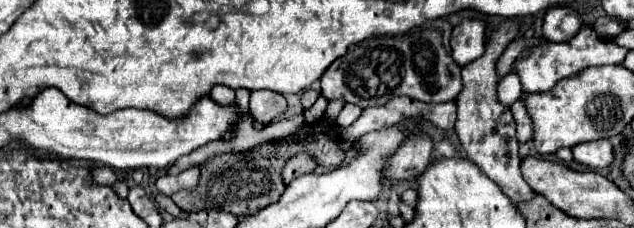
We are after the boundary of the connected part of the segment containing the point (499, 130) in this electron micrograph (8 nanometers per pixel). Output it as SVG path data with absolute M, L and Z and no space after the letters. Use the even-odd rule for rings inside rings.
M504 21L486 43L486 53L472 61L470 65L462 67L464 87L456 97L458 105L458 119L456 119L456 133L466 151L466 157L478 165L500 189L508 195L514 203L528 201L532 197L532 189L526 185L520 173L520 157L518 157L518 137L516 137L516 121L508 105L500 103L496 97L496 59L502 55L506 45L516 37L518 25L512 21Z

